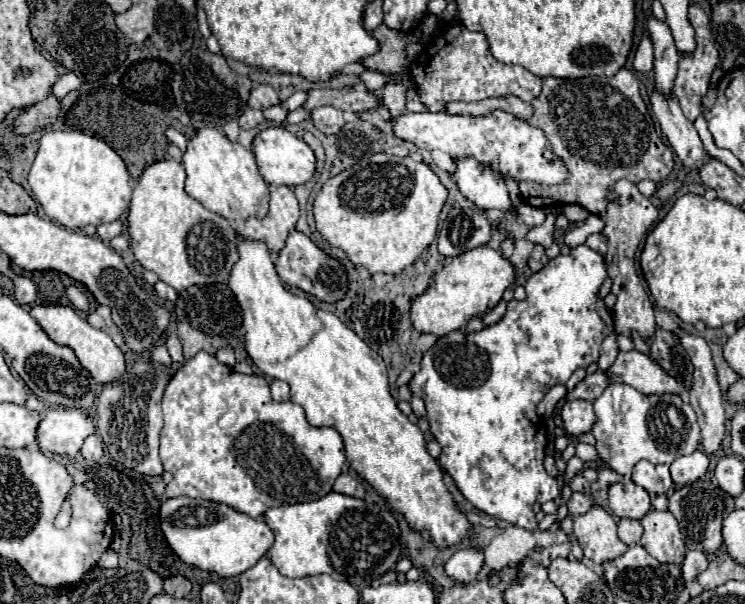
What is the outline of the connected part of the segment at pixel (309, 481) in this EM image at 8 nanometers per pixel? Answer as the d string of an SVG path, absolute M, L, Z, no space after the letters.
M200 351L196 357L186 359L180 367L180 371L176 371L166 387L164 399L162 399L162 413L164 413L164 429L160 435L160 457L162 457L162 465L166 471L170 471L174 475L174 479L166 485L166 497L192 497L192 499L208 499L208 501L218 501L224 503L240 513L246 513L252 519L258 519L264 515L266 509L270 507L280 507L286 503L304 503L304 501L316 501L324 495L328 495L332 491L334 481L338 479L338 475L342 473L342 467L346 463L346 453L344 453L344 443L342 437L336 429L332 427L312 427L304 413L302 407L292 403L292 401L284 401L278 403L270 397L270 387L266 383L266 379L262 375L240 375L236 373L232 367L222 365L214 355L208 355L206 351Z

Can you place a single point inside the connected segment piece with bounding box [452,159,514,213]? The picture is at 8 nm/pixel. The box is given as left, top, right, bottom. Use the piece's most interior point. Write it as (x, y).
(485, 189)

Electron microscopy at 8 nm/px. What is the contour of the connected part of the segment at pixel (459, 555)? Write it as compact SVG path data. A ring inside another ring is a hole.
M476 549L456 551L444 565L444 573L456 583L474 583L484 565L484 553Z

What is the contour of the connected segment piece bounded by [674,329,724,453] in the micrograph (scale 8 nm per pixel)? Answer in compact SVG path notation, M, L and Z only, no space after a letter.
M676 329L674 335L678 337L678 341L682 343L682 347L686 349L686 353L690 355L692 363L694 363L694 381L690 387L690 405L694 407L696 415L698 415L698 425L702 429L702 447L708 453L714 453L720 447L720 441L724 437L724 405L722 405L722 391L716 379L716 369L714 369L714 361L712 361L712 351L708 347L708 343L692 333L686 333L684 329Z

